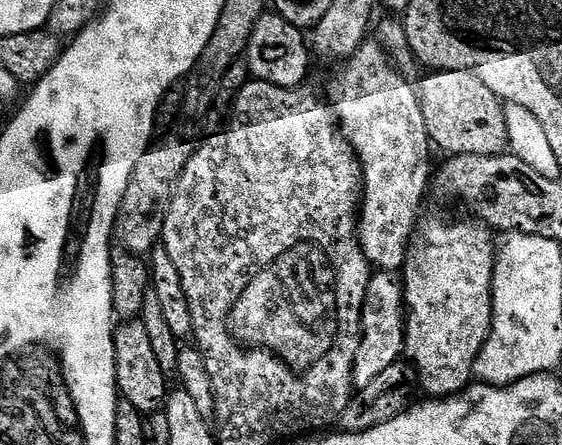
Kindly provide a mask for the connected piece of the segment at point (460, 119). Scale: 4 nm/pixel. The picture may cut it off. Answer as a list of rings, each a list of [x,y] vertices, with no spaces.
[[[438,70],[418,82],[422,120],[426,120],[426,132],[433,147],[441,146],[445,155],[473,154],[474,156],[492,156],[502,154],[509,149],[506,118],[503,115],[505,103],[478,76],[469,70]]]

